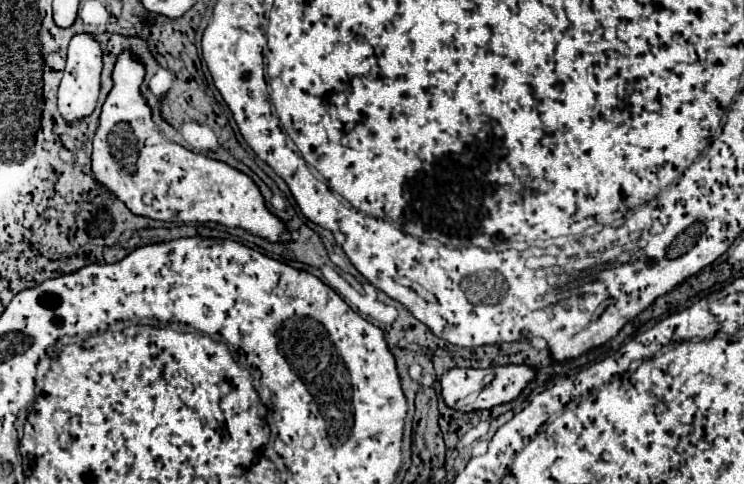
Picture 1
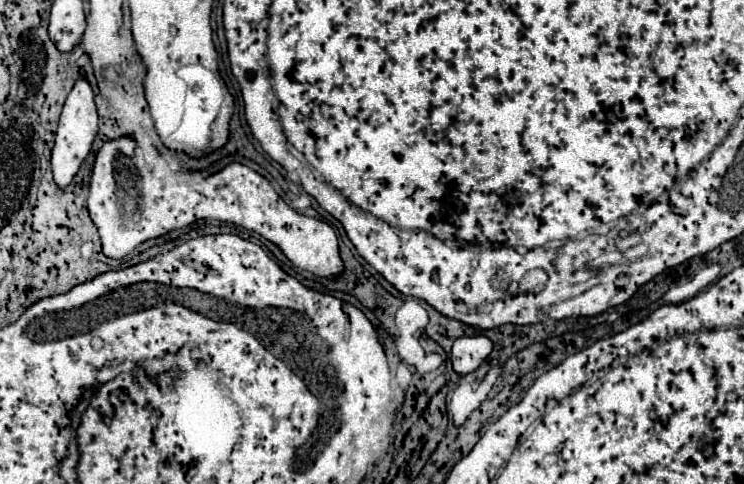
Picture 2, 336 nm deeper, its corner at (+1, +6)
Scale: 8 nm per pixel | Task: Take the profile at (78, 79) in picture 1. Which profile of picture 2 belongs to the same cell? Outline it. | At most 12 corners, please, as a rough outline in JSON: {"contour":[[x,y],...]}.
{"contour":[[85,79],[69,93],[55,145],[53,179],[63,191],[97,135],[97,109]]}

